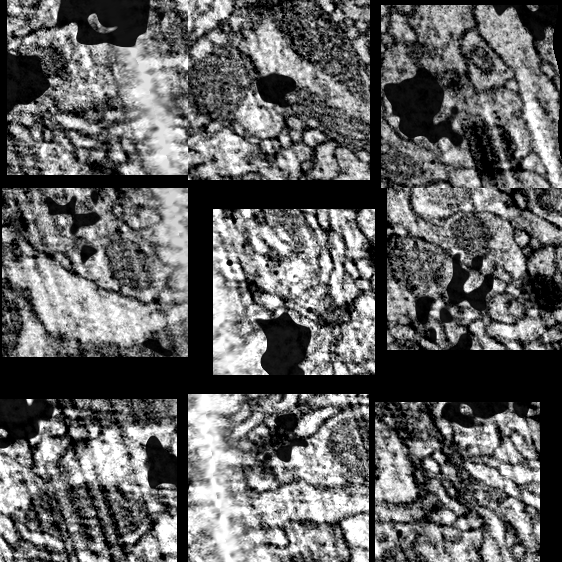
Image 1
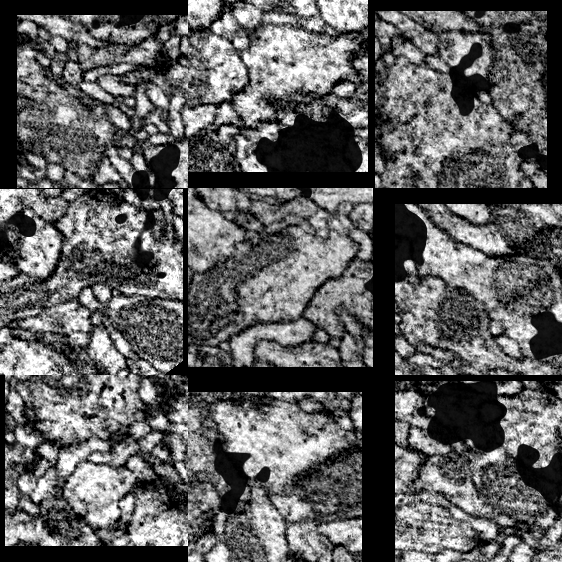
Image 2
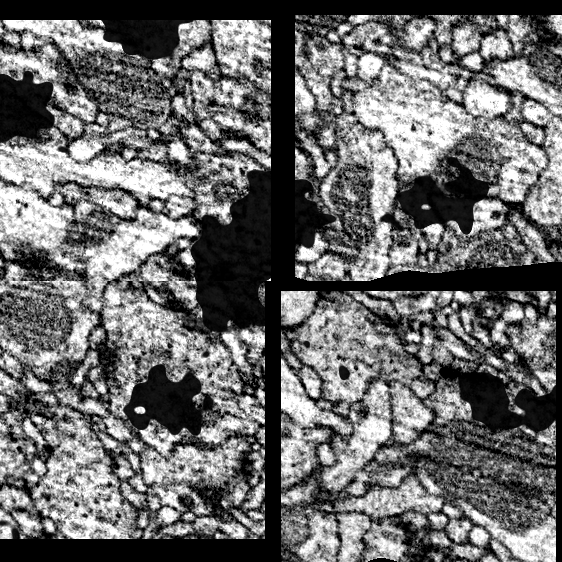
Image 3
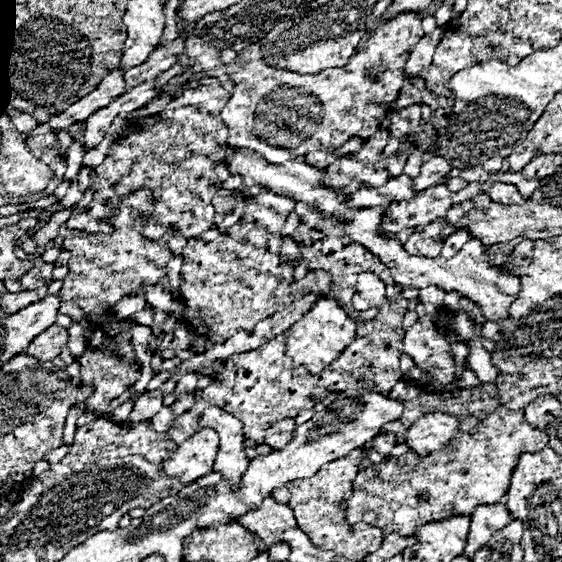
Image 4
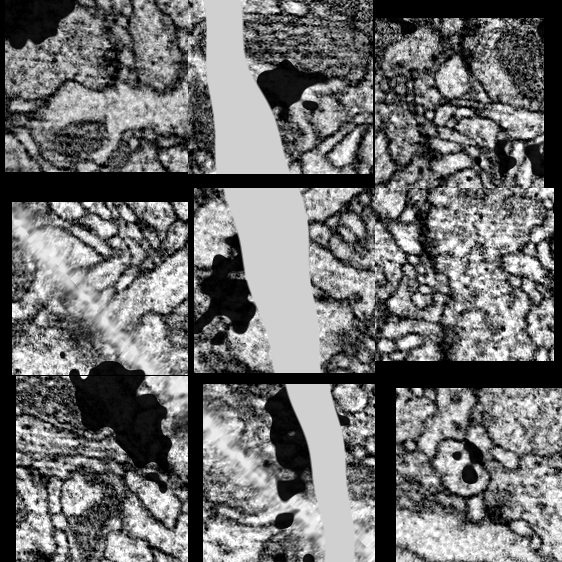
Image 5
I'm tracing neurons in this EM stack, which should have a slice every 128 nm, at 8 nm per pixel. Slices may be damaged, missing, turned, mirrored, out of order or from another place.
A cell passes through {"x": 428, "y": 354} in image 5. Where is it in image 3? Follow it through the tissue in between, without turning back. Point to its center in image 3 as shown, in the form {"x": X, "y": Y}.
{"x": 372, "y": 421}

